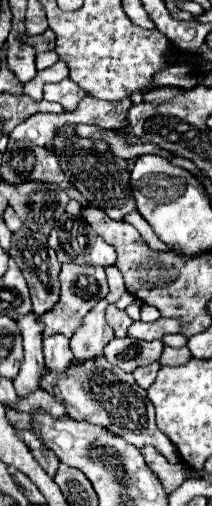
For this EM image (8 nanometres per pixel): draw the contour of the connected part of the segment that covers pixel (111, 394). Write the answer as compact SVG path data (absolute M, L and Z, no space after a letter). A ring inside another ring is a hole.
M105 358L89 360L85 364L71 364L69 370L63 374L49 372L49 380L45 380L45 390L51 392L51 388L55 396L61 398L61 404L65 404L73 420L87 420L91 424L105 426L107 430L119 434L121 438L125 438L129 444L137 448L151 444L173 464L181 460L173 444L163 436L163 432L155 424L155 408L147 396L147 390L135 384L133 374L127 374L119 368L109 366ZM87 386L89 386L89 392L87 392Z

